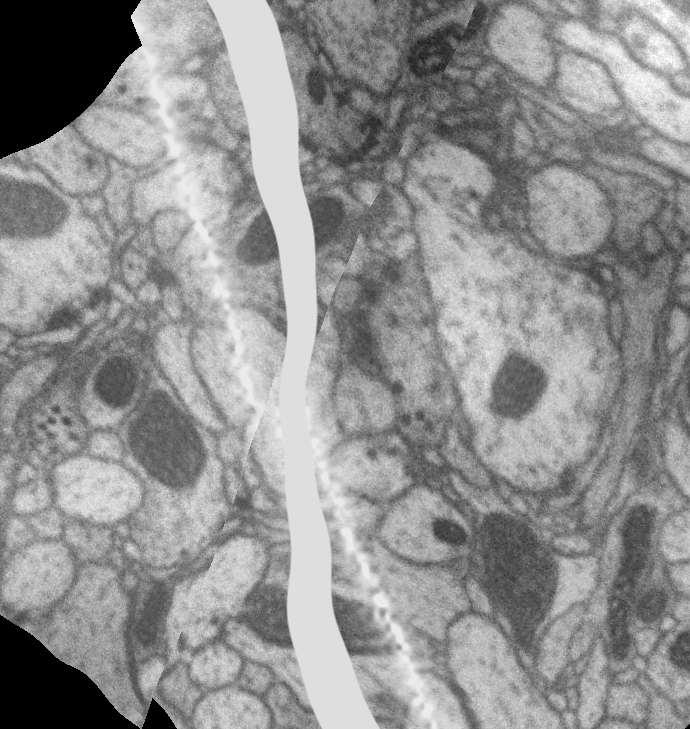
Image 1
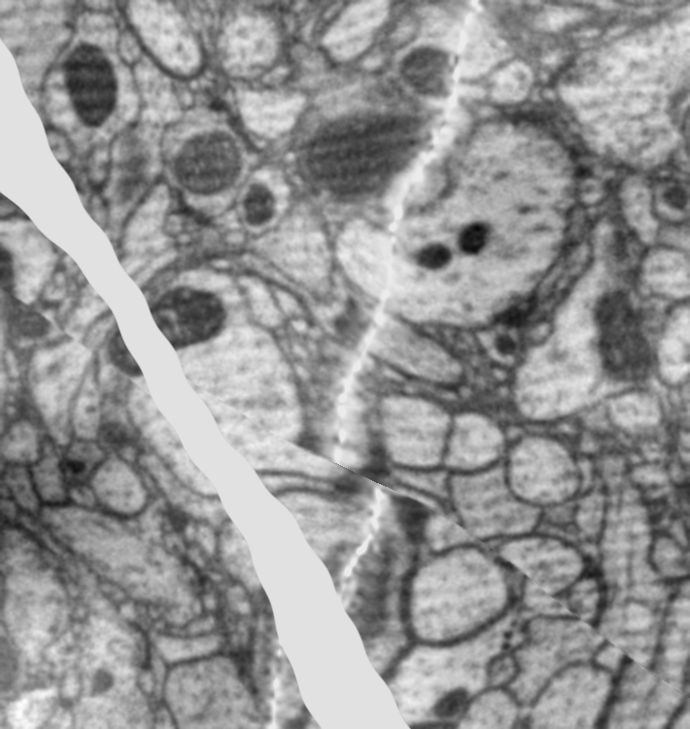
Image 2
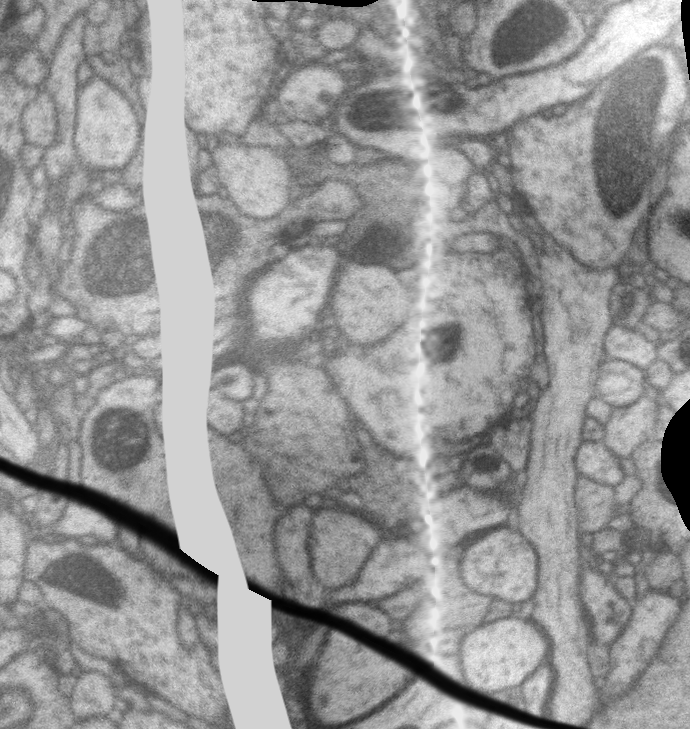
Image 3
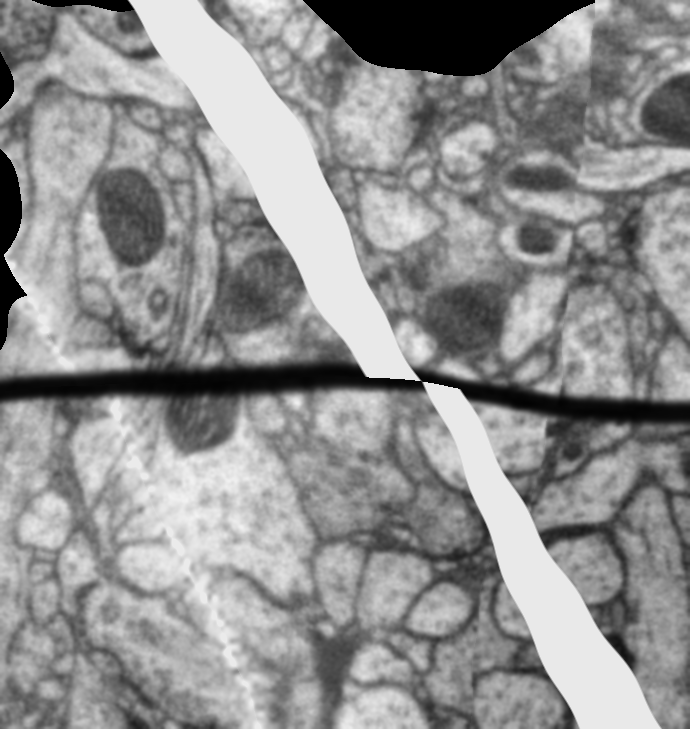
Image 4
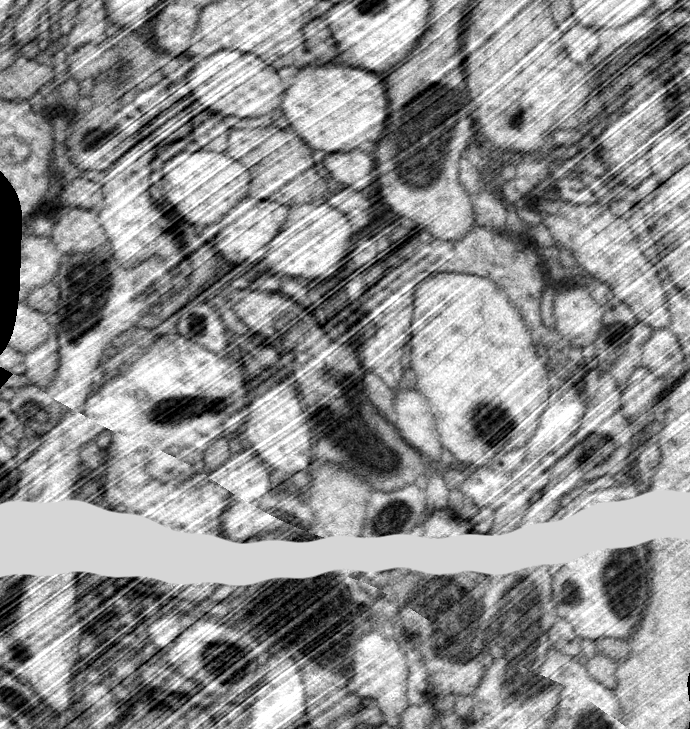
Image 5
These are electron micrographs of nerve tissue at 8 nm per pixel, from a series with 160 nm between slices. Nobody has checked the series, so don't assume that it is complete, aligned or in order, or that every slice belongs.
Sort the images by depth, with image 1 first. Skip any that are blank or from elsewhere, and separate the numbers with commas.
1, 3, 4, 2, 5

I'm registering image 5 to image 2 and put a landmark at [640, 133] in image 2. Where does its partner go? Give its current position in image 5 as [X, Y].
[52, 491]

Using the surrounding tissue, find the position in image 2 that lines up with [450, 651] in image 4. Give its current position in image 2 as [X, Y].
[482, 483]

